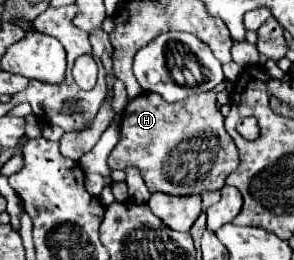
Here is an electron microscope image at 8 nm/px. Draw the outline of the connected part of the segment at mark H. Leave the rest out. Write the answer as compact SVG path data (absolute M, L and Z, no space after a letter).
M215 91L193 93L191 97L167 103L157 93L141 93L137 99L129 101L123 111L121 121L121 139L109 155L111 169L125 169L127 165L135 165L149 191L165 191L169 195L193 195L203 193L207 189L221 189L225 185L227 175L239 165L239 151L223 127L223 115L217 109Z

